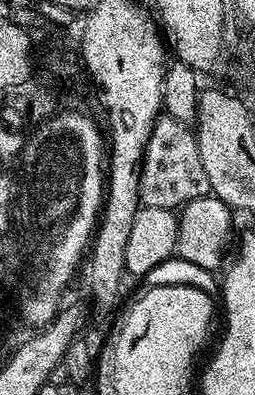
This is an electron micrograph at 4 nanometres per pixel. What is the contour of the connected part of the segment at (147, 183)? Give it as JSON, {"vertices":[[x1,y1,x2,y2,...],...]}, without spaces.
{"vertices":[[164,114,149,133,141,169,140,204,153,209,181,209,189,201,208,198,212,194,207,165,201,161,201,149,196,132,188,124]]}

